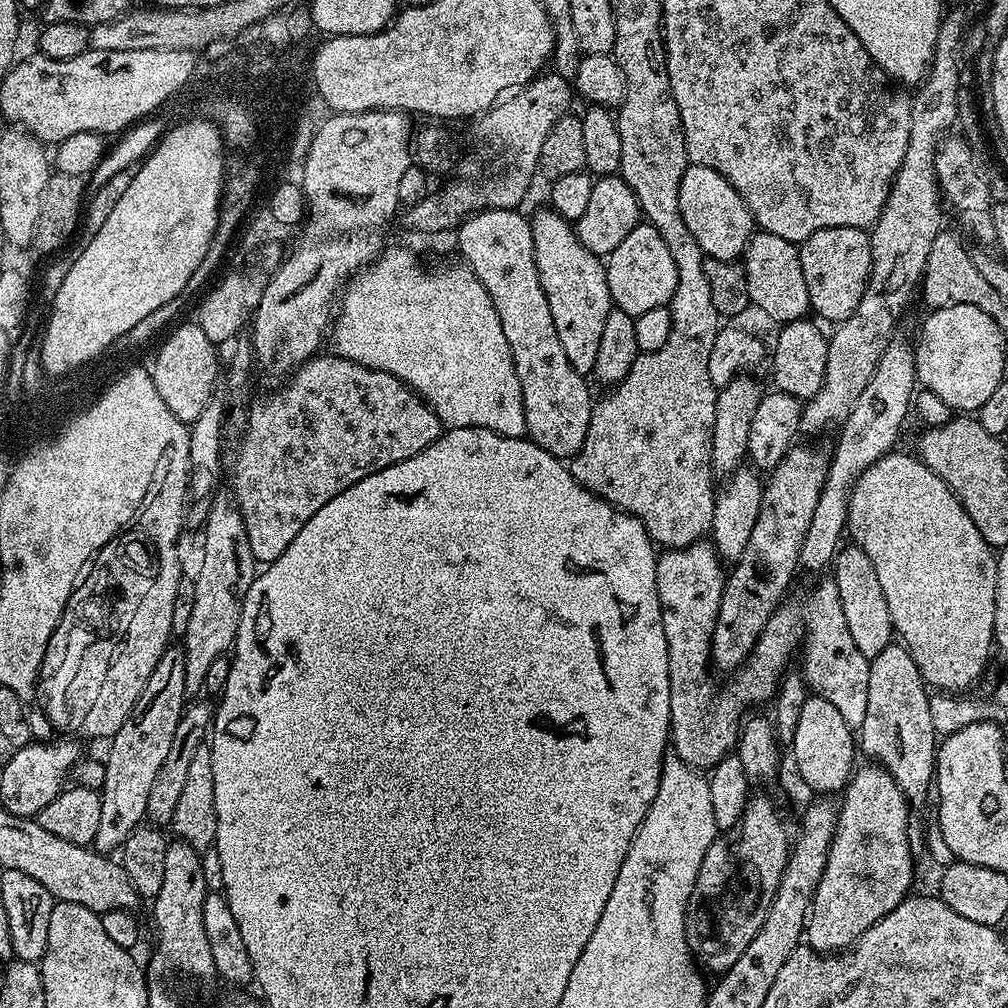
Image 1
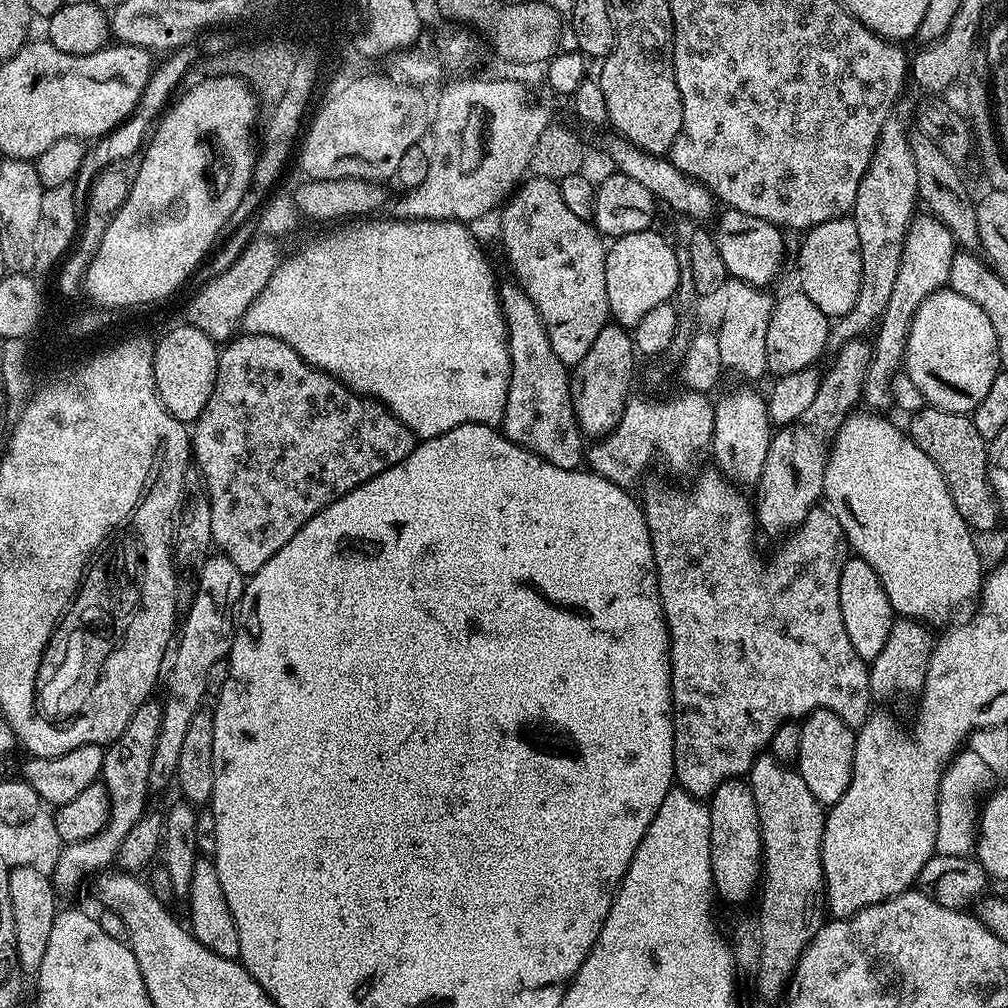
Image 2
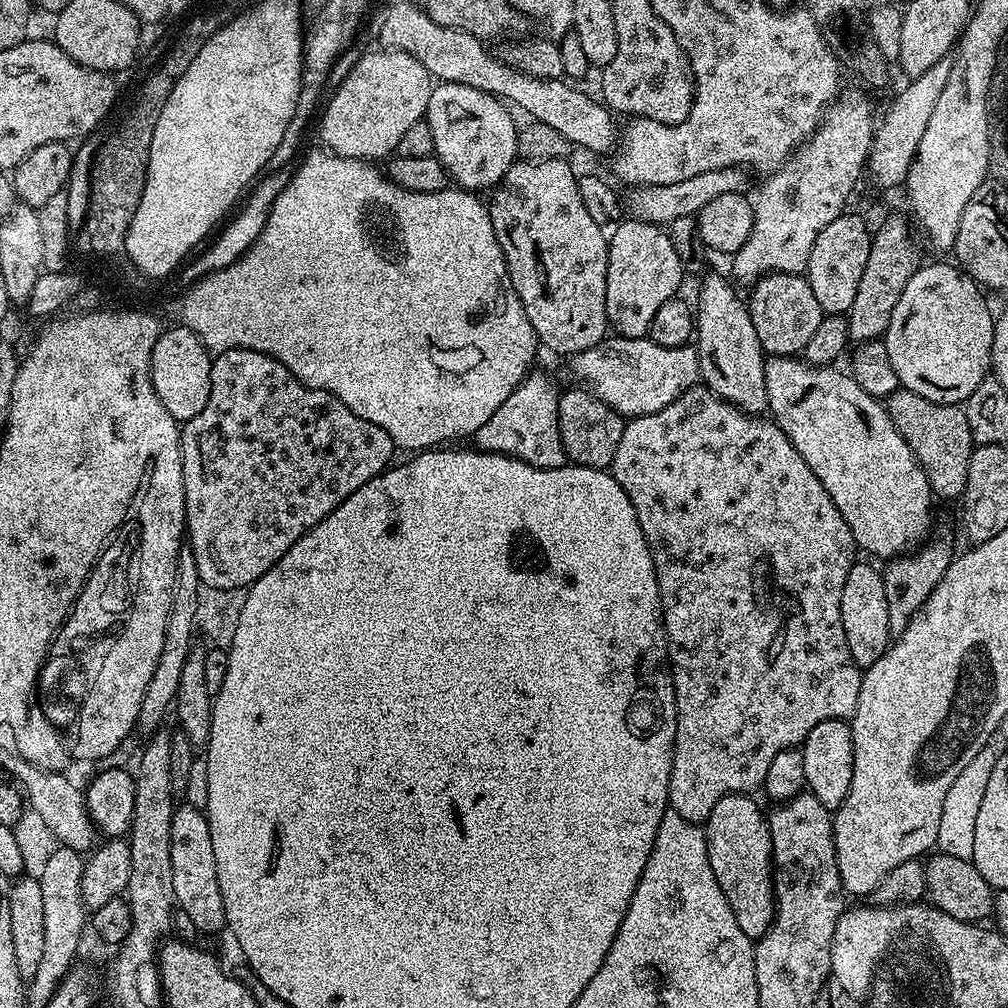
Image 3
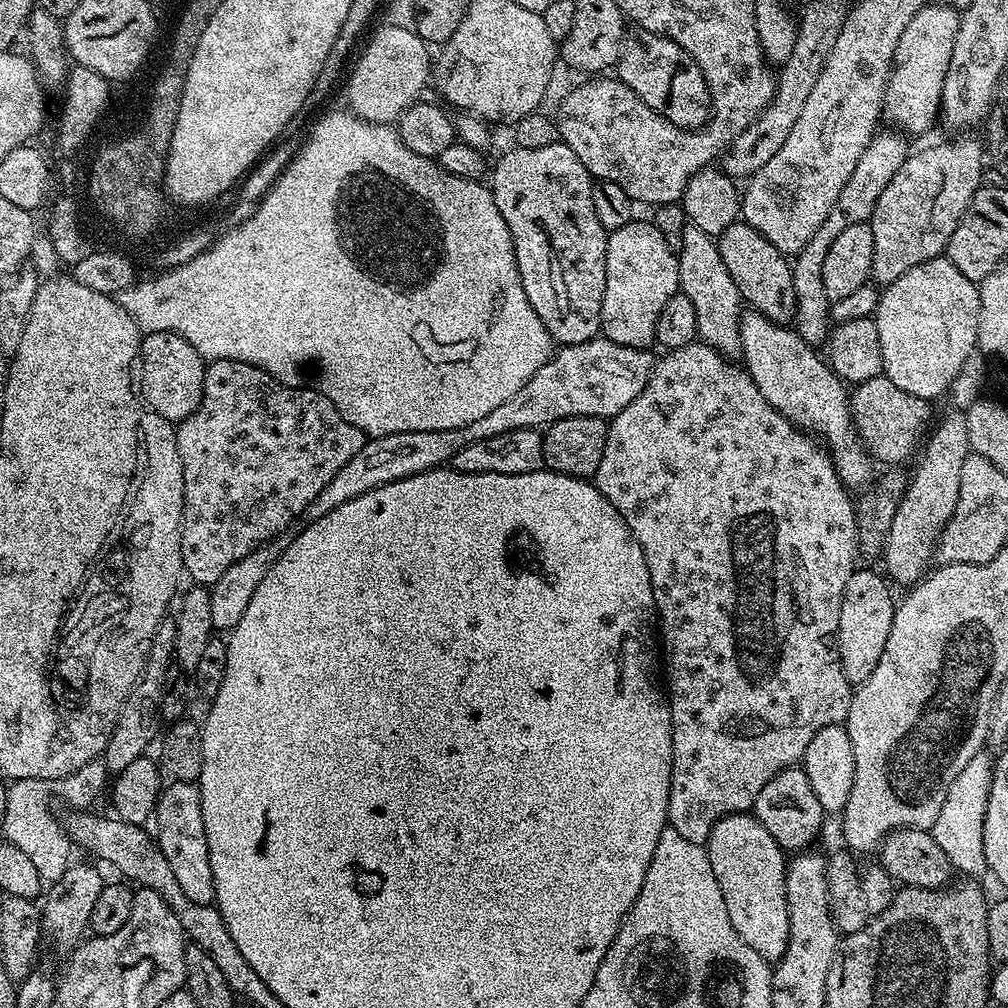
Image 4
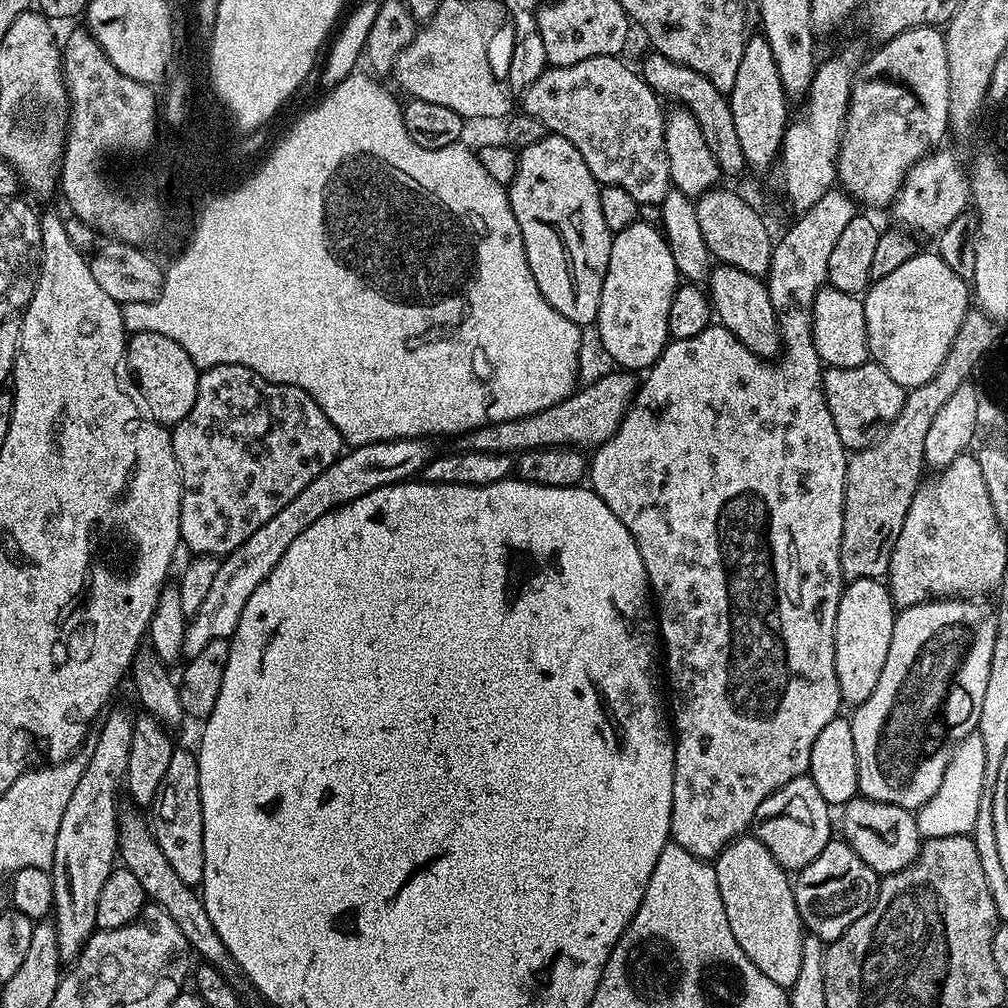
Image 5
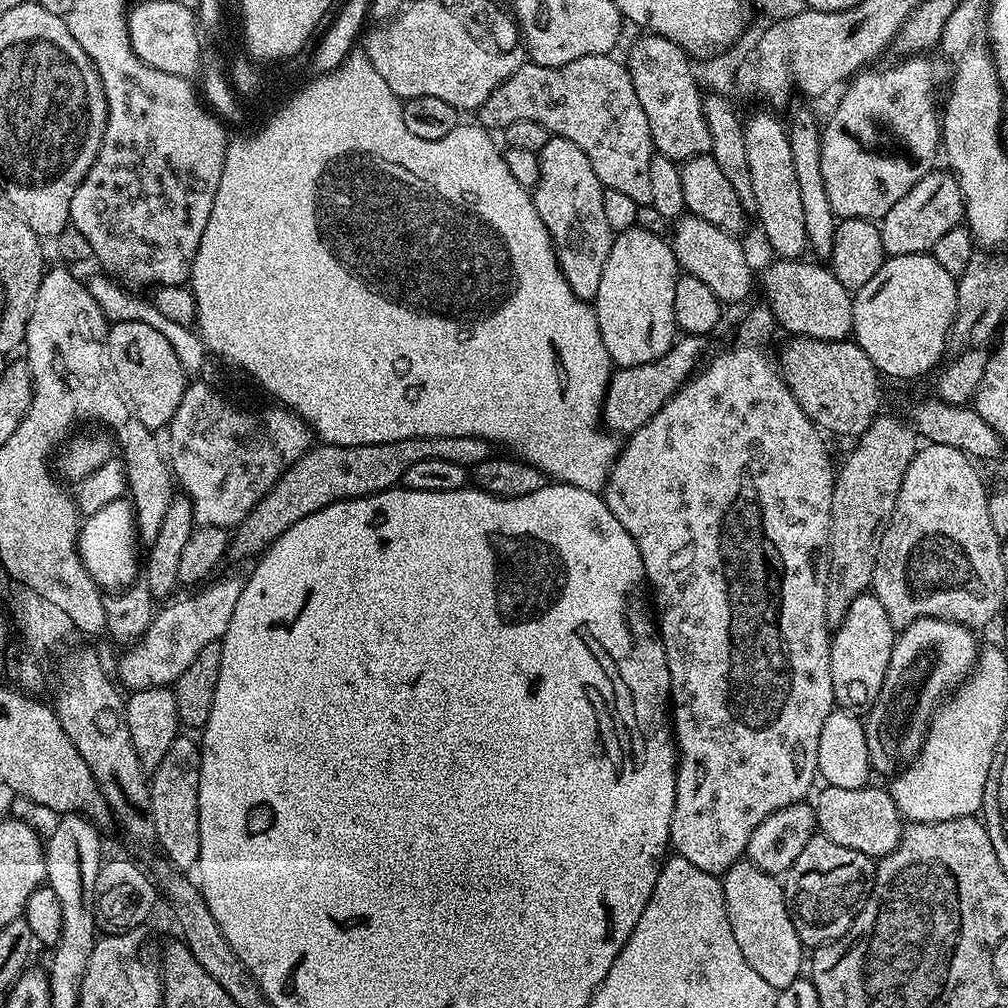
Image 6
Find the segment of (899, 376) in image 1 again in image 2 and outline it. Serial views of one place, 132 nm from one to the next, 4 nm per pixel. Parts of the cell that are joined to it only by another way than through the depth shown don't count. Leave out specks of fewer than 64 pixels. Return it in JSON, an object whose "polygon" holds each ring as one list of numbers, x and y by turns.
{"polygon":[[917,215,909,225,902,246,898,278,894,278,894,291,890,294,890,302,886,302,886,310,878,321,880,330,876,334,876,340,874,339,870,370,864,383,862,400,869,409,884,410,884,407,892,404,890,377,901,371,904,346,908,341,908,330,912,325,914,314,927,296,947,285,952,257,957,251,956,239,947,226,933,215]]}

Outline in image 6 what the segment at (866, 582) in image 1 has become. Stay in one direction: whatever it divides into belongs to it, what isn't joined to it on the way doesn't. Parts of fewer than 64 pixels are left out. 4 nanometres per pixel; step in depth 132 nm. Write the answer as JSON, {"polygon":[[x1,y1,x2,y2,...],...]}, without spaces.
{"polygon":[[865,594,854,598,850,610,846,610,846,618,831,637,830,682,837,709,857,714,867,714,872,709,878,690,882,690,882,682,886,682,886,670,890,666,890,654,897,635,890,614,886,614,876,596]]}

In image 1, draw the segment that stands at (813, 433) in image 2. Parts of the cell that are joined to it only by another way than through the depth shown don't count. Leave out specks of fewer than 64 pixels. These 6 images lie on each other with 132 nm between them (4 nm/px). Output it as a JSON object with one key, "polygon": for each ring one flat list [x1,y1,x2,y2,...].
{"polygon":[[800,442,785,454,776,468,771,469,769,476,772,477,764,484,762,506,758,522,750,534,750,542,735,563,733,568,736,569,733,572,731,569,724,581,710,649,711,663,717,669,735,670,748,659,766,622,789,595,788,587,800,568,802,542,806,538,806,530,810,530,810,518,814,518,814,510,818,507,818,498,826,482,829,459,827,451]]}

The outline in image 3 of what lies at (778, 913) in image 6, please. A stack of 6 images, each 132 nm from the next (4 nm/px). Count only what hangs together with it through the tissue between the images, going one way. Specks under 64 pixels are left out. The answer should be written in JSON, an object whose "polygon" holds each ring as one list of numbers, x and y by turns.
{"polygon":[[748,794,727,796,710,810,706,821,708,838,708,857,710,870,714,870,714,878,718,878,718,886,722,886,722,894,726,894,726,902,730,902,730,910,734,910,734,918,738,918,738,926,742,926,742,934,759,938,766,934,776,916,776,894,772,882,772,839,768,829,768,817,765,809,760,809]]}

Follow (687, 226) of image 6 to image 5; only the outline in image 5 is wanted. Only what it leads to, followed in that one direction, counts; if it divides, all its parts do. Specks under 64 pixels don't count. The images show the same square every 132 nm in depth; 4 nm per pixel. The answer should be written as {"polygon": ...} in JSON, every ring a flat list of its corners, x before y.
{"polygon":[[717,263,708,273,706,291,712,302,712,310,719,327,730,330,742,346,746,346,755,356,776,358,781,355,780,327,776,321,776,311,772,305,772,295,768,293,768,285,759,276,751,276,729,264]]}

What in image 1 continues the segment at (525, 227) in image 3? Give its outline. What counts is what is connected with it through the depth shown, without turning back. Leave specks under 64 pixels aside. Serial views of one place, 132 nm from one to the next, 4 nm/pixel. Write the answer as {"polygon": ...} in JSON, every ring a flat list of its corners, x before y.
{"polygon":[[551,210,531,213,534,238,534,262,538,266,538,278,550,302,550,314,558,330,558,342,570,358,570,366,581,374,591,373,594,358,598,358,598,345,602,339,602,326,606,326,606,314,614,307,608,269,601,257,594,255,576,237,576,229,569,221]]}

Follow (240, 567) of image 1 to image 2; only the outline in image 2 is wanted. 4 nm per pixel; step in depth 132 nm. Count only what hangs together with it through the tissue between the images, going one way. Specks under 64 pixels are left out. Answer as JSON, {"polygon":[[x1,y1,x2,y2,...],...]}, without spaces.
{"polygon":[[209,555,198,569,196,593,188,614,183,615,178,628,178,655,170,673,167,687,163,689,164,700,160,704,160,729,154,742,154,752,150,758,149,789,156,790,163,784,171,785,178,770,178,753,182,751,182,741,190,718,202,711,203,700,208,696,208,675,214,662,225,659,232,651,234,621,238,616,240,599,244,593,246,577,225,556]]}

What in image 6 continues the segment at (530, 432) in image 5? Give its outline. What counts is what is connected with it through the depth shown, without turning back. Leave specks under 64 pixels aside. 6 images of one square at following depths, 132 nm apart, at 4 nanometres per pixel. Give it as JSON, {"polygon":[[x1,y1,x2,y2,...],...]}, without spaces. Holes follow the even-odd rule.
{"polygon":[[684,334,673,343,670,350,666,350,662,358,654,362,629,368,617,367,612,373,612,380,608,383,608,390,604,395,603,427,613,434,621,434,620,432,631,434,646,426,646,422,650,422,650,418,654,418,654,414,658,414,662,406,670,402,672,395,687,380,691,380,701,367,705,359,704,343,705,337],[415,436,370,446,317,443,280,475,278,482,274,482,272,489,234,529,230,536,231,555,251,561,259,557,279,536,286,534,294,522,302,522,302,518,322,510,334,500,373,496,375,492,397,487,403,481,406,470,418,462,426,462,426,458,438,458,442,462,454,462,471,469,472,465,486,462,493,455,493,445,477,436]]}

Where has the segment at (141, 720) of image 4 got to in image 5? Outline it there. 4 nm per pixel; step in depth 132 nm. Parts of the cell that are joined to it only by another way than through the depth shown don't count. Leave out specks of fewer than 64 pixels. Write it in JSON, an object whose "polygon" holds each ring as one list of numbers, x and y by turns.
{"polygon":[[109,711,99,725,100,733,95,733,94,754,82,773,74,794,63,811,62,824,58,831,55,845,54,860,51,868,52,885,54,886,54,923,58,934,58,954,61,961,71,962,80,957,80,951,86,942,97,931,96,915,98,914,98,894,102,894,102,886,106,886,106,878,114,871,118,860,118,845,120,843,120,821,116,795,121,795,122,785,128,774,128,759,130,758,130,738,134,738,134,716,128,712]]}

